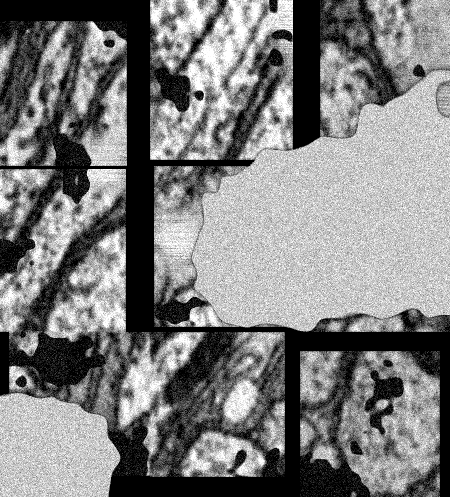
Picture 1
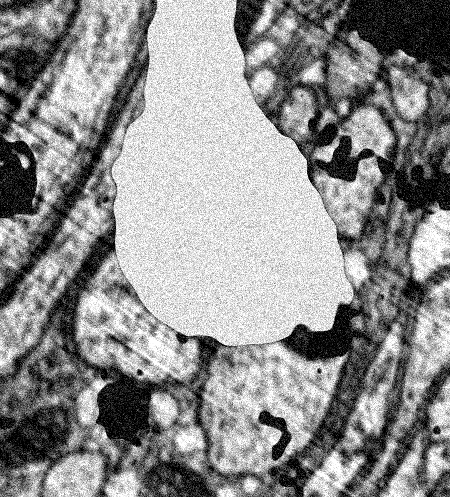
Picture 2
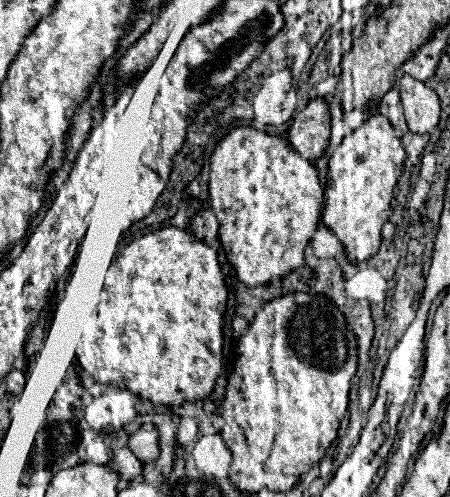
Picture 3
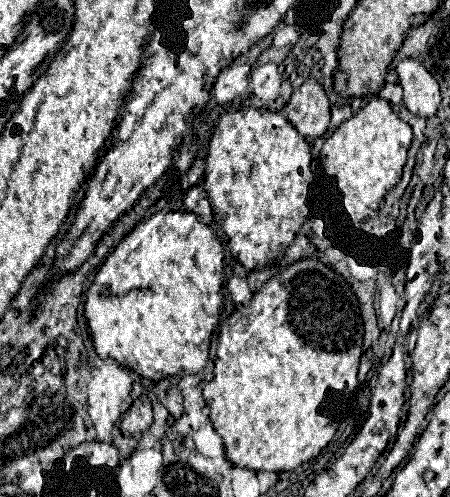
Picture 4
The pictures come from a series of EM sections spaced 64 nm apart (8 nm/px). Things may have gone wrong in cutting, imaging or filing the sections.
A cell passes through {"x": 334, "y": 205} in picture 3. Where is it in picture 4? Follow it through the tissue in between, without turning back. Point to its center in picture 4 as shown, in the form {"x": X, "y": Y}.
{"x": 365, "y": 157}

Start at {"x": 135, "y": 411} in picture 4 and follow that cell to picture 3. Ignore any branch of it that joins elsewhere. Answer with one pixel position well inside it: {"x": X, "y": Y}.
{"x": 144, "y": 445}

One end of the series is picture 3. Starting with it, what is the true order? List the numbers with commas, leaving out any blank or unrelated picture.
3, 1, 2, 4

